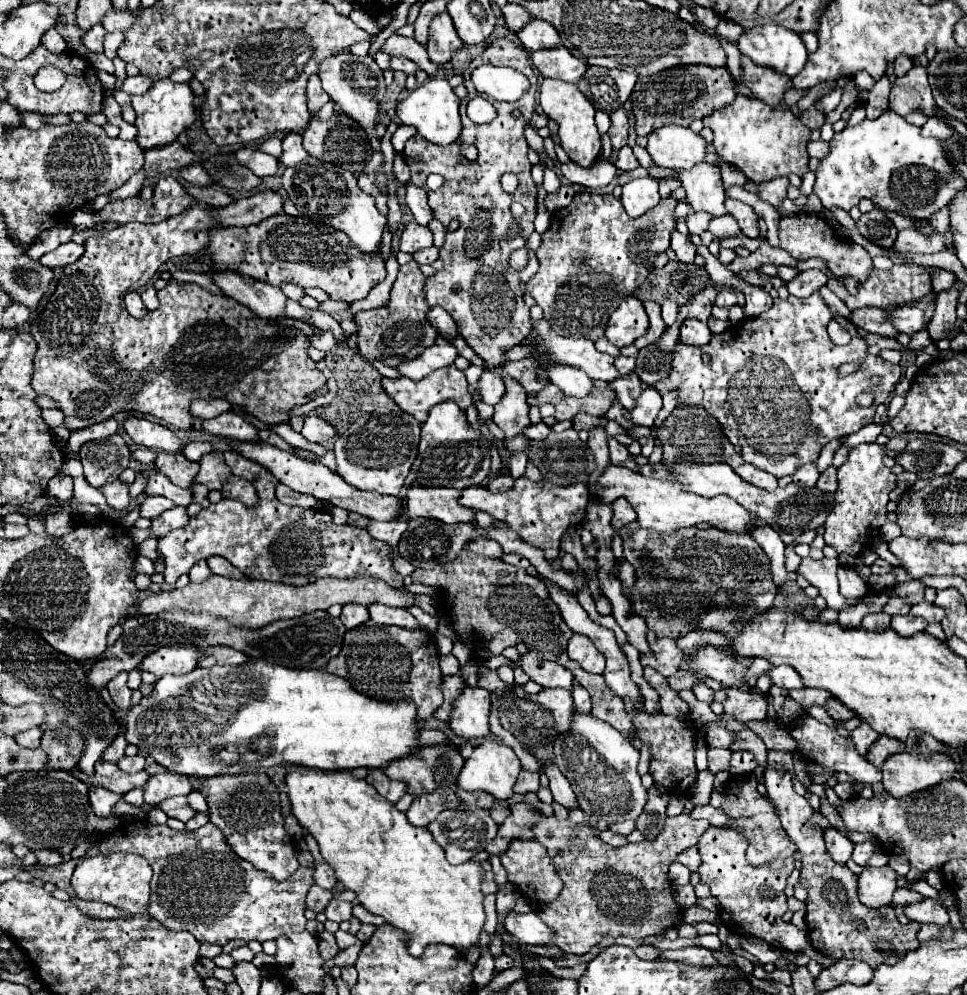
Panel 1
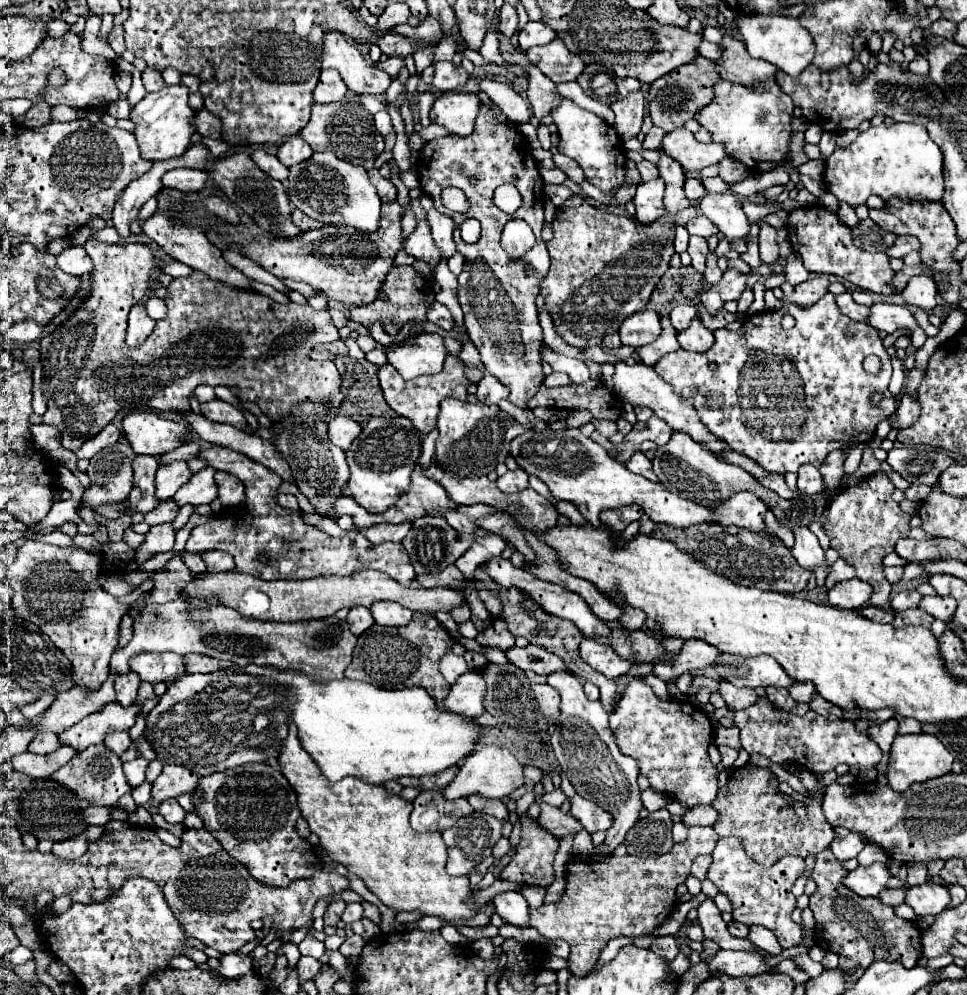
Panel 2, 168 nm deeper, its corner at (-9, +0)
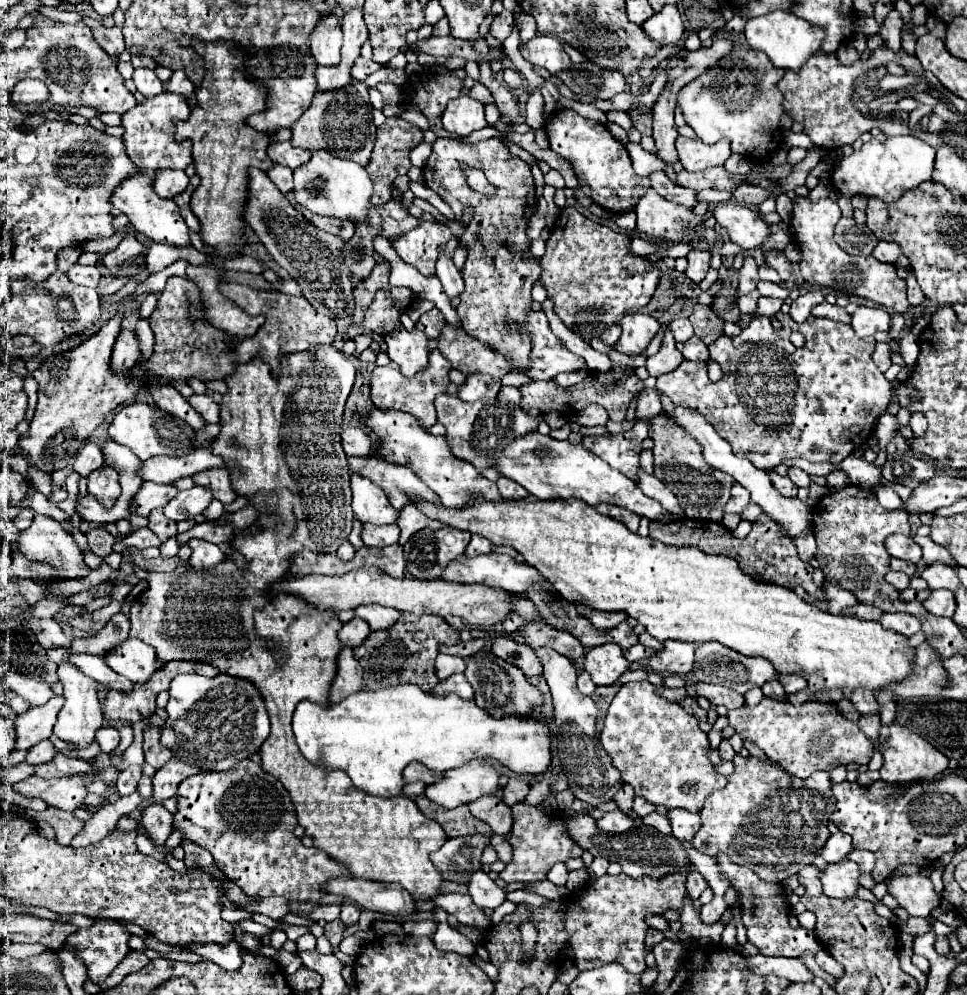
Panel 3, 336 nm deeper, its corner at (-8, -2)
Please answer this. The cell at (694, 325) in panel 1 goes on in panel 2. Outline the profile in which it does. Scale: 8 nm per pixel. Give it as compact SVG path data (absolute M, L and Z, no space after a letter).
M695 315L695 319L689 323L689 327L685 331L681 331L677 335L679 339L679 345L687 351L697 351L697 353L703 353L707 351L711 345L713 345L713 331L709 331L703 323L701 323L701 317Z

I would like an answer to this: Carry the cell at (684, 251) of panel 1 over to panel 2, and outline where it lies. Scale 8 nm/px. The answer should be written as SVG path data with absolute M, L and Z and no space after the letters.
M689 237L689 247L687 247L691 259L693 259L693 267L695 271L703 273L705 271L705 255L707 255L707 241L703 237Z

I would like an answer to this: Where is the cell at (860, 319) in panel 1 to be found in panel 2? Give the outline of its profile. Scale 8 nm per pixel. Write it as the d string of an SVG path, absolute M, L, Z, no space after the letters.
M847 291L841 293L841 295L837 295L835 299L837 299L839 309L841 309L849 319L855 319L855 321L865 321L867 315L869 315L869 311L871 311L871 307L867 307L867 305L857 305L857 303L853 301L851 293L847 293Z

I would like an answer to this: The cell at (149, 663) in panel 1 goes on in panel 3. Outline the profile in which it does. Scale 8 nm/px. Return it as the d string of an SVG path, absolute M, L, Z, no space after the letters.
M126 639L124 643L112 647L104 661L116 673L128 677L132 683L146 683L154 671L164 663L156 659L154 649L140 639Z

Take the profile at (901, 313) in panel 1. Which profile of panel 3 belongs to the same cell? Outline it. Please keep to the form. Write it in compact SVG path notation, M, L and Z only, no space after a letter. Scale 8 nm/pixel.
M858 307L852 315L850 325L854 327L854 333L858 333L858 337L864 339L864 337L872 337L878 331L886 333L890 327L890 315L884 309Z

